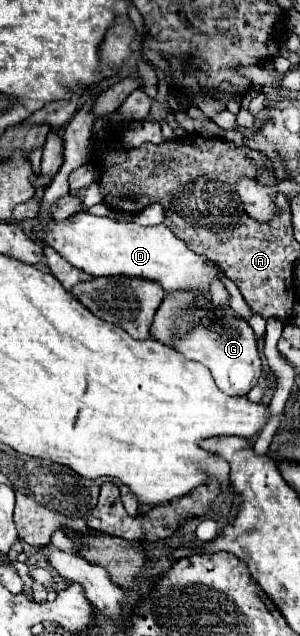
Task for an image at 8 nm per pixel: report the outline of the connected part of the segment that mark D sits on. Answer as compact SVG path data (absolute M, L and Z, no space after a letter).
M83 210L67 218L65 222L53 220L53 226L49 226L49 234L41 234L41 224L39 224L37 236L45 244L61 252L61 256L69 260L73 266L93 276L143 278L143 280L157 282L165 292L191 290L197 294L207 294L215 280L221 282L219 268L209 260L205 260L201 254L193 252L165 224L141 226L135 222L99 218Z

